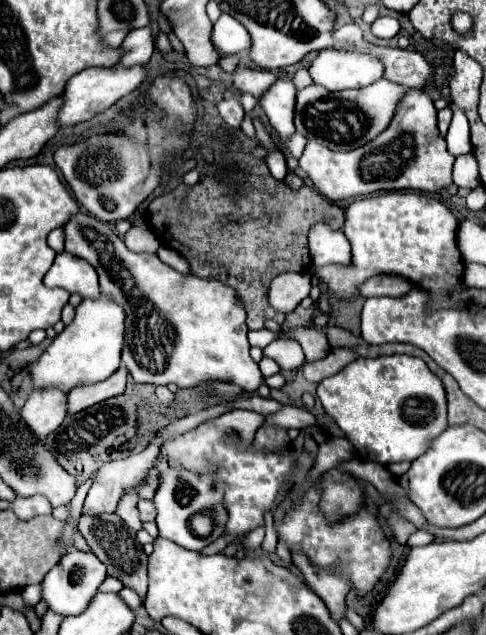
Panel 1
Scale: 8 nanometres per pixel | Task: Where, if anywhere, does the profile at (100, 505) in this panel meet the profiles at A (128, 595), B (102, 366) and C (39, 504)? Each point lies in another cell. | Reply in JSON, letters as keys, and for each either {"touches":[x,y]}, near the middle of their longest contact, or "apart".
{"A":"apart","B":"apart","C":"apart"}

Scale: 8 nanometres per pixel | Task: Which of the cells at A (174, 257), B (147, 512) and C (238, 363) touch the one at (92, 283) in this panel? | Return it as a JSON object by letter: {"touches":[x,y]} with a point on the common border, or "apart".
{"A":"apart","B":"apart","C":{"touches":[88,263]}}

